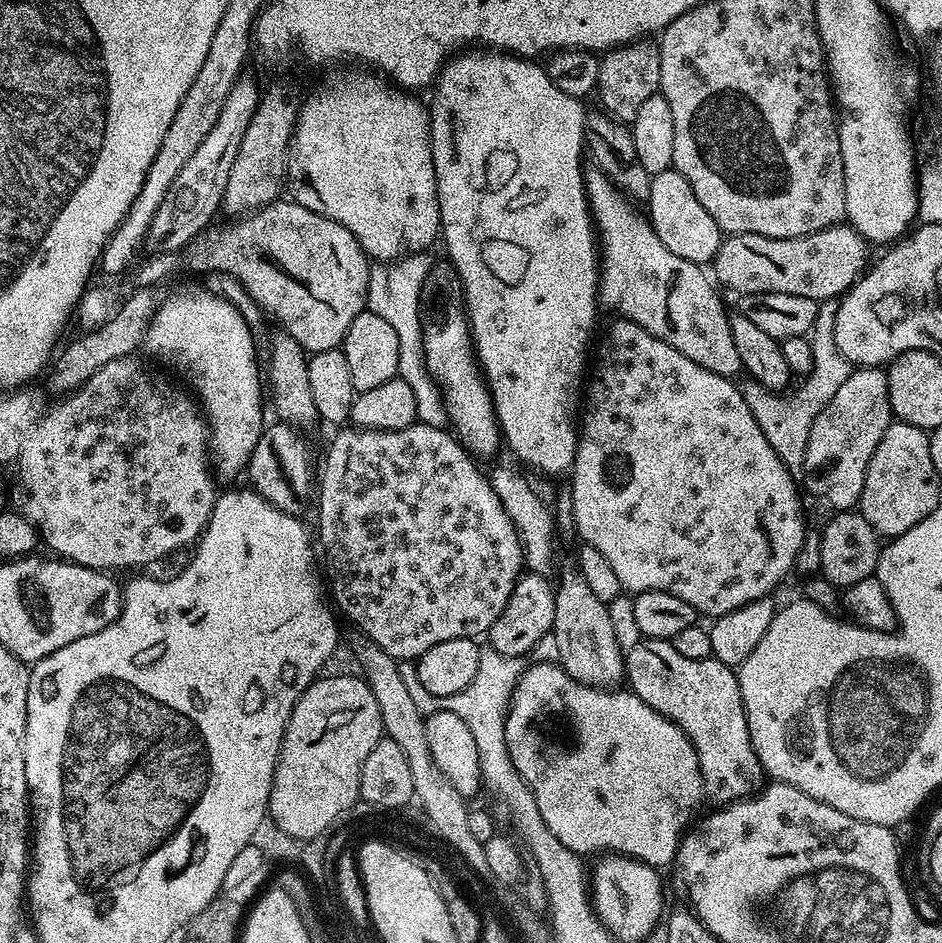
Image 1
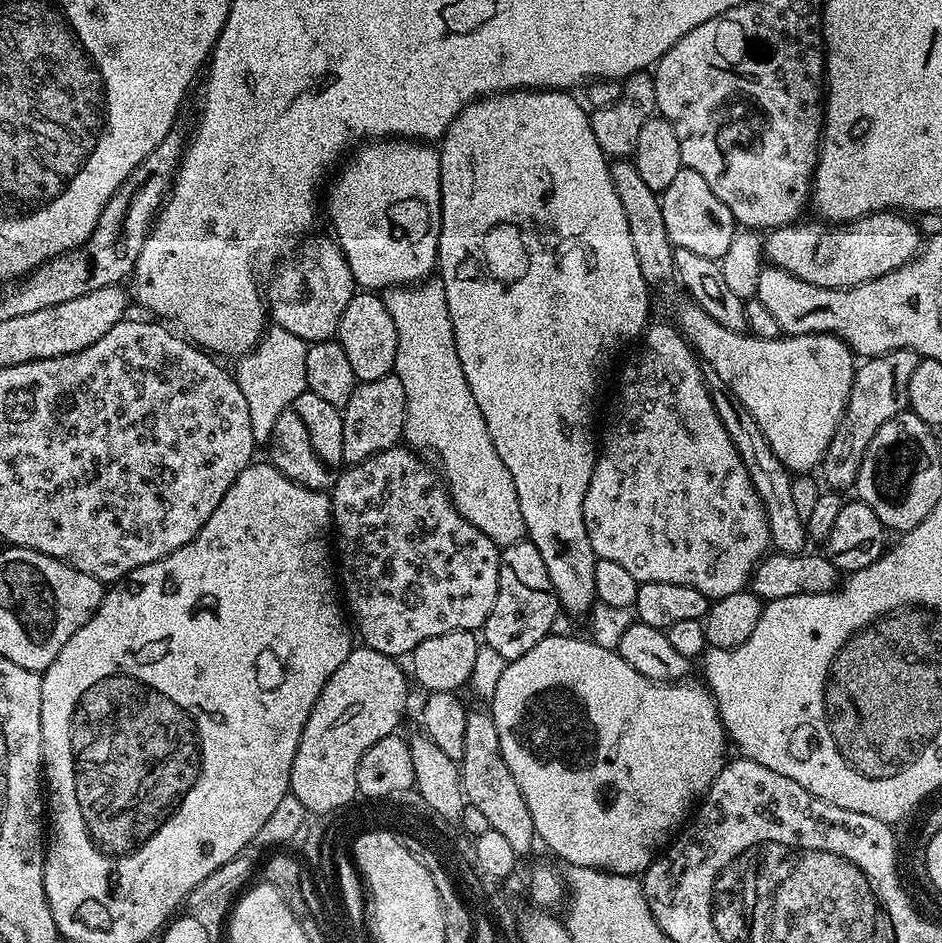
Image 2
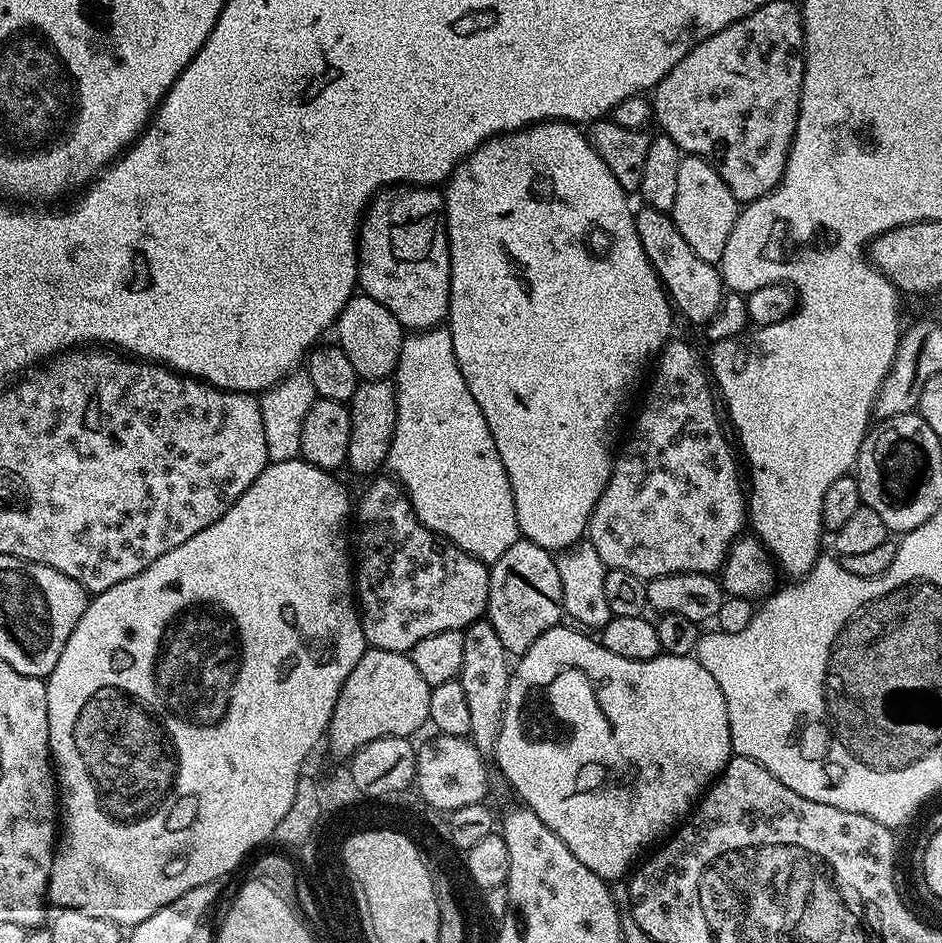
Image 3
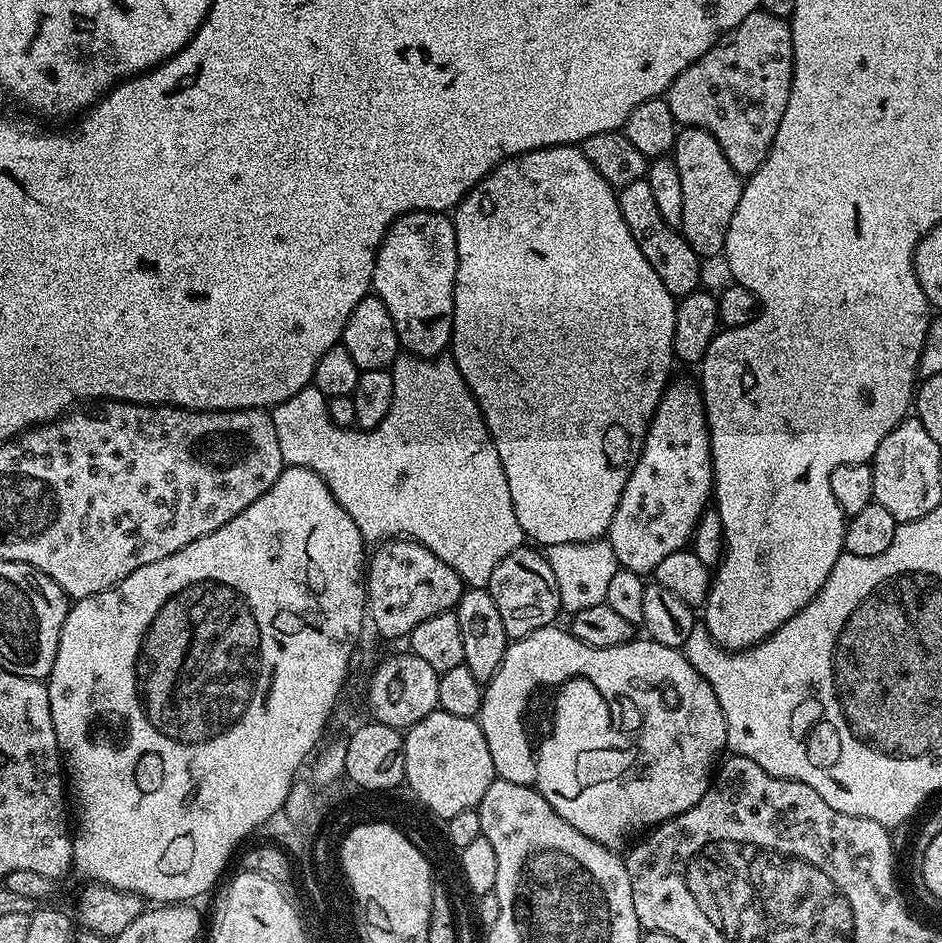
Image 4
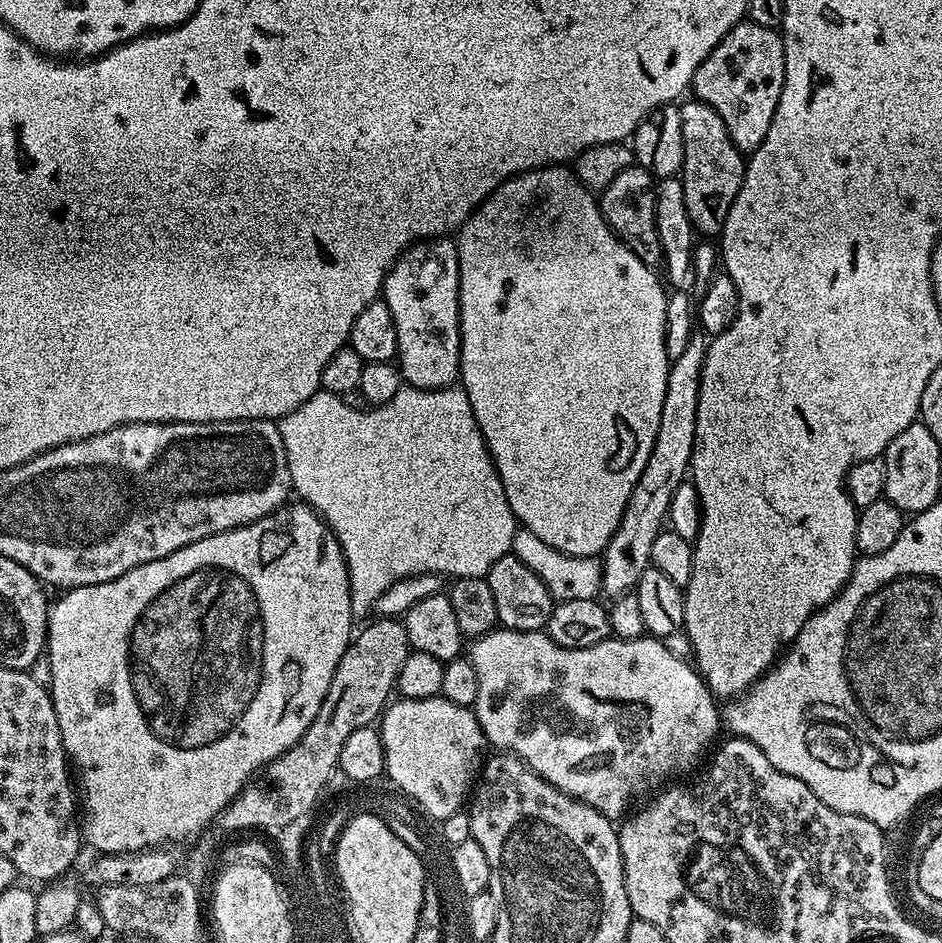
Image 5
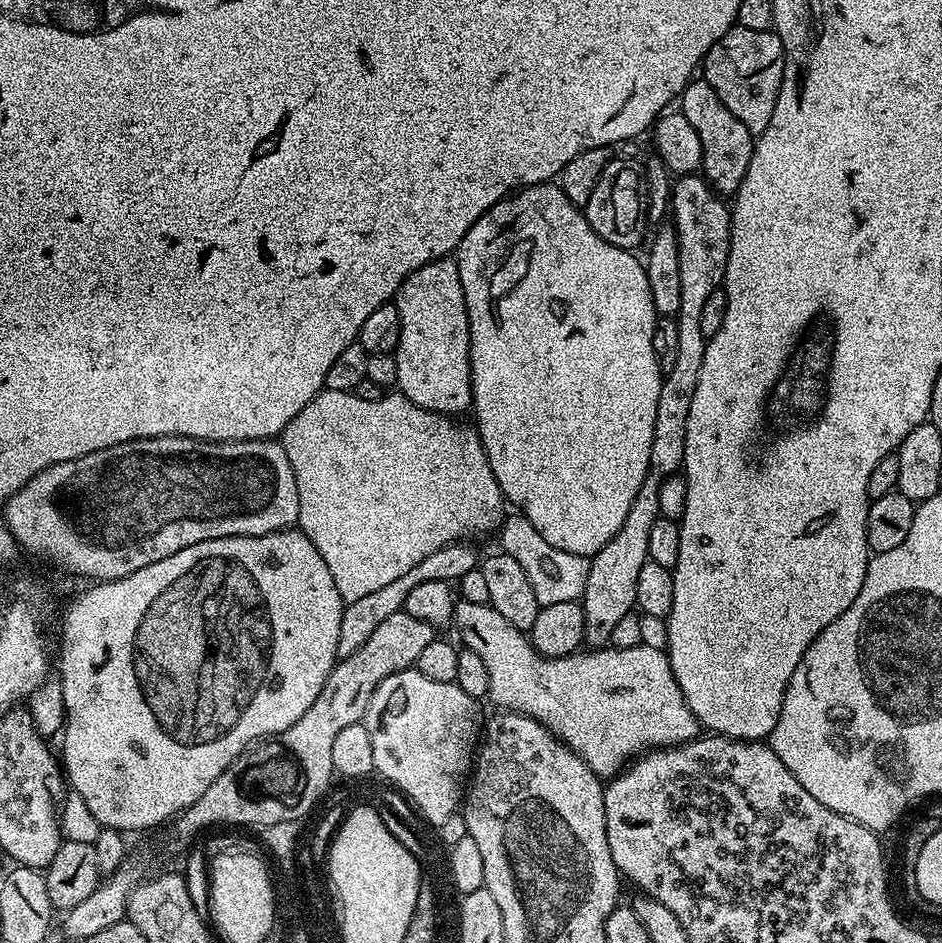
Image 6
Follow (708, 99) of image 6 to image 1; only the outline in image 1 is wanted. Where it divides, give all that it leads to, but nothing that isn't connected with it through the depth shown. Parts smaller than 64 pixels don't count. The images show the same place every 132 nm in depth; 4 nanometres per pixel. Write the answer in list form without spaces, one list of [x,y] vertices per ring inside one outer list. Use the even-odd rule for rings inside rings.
[[[670,167],[652,177],[646,207],[646,215],[652,221],[654,234],[662,238],[662,246],[666,246],[670,254],[678,254],[678,258],[686,258],[686,262],[701,266],[711,265],[715,261],[722,239],[720,227],[714,218],[710,218],[706,206],[698,202],[694,190],[690,190],[690,182],[686,182],[686,178],[682,178],[682,174],[678,174],[675,168]]]

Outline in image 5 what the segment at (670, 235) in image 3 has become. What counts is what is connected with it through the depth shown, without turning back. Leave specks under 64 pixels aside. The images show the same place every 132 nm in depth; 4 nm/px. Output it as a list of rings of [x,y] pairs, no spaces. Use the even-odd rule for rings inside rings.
[[[633,166],[622,170],[610,186],[606,186],[604,191],[599,193],[600,209],[606,218],[606,222],[612,227],[619,240],[642,262],[653,266],[663,265],[664,255],[662,254],[662,242],[658,238],[658,226],[656,225],[656,184],[654,177],[645,168]]]

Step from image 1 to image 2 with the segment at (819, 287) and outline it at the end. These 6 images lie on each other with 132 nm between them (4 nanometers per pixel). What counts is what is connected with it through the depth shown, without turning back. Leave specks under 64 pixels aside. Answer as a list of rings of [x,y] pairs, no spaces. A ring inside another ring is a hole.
[[[889,210],[886,212],[870,212],[867,216],[861,216],[858,220],[849,220],[847,222],[815,222],[816,224],[797,222],[791,226],[771,229],[771,231],[763,237],[762,252],[771,267],[786,270],[790,274],[794,274],[794,278],[802,278],[802,282],[810,282],[814,286],[822,286],[823,288],[857,288],[858,285],[870,282],[874,278],[882,278],[882,274],[890,274],[902,266],[906,266],[908,262],[914,259],[917,252],[920,251],[922,247],[922,236],[920,240],[921,229],[919,227],[916,229],[907,219],[911,220],[907,215],[901,214],[899,211]]]

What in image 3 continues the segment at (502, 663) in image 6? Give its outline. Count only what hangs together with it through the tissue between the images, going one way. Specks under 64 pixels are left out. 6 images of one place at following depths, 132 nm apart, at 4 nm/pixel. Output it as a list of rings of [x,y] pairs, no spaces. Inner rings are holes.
[[[557,626],[546,630],[546,634],[542,634],[542,638],[534,642],[534,646],[522,653],[517,664],[515,661],[508,679],[508,693],[505,696],[504,714],[494,757],[496,756],[496,764],[500,767],[501,774],[508,779],[509,786],[524,799],[521,800],[523,807],[538,814],[541,822],[554,830],[554,834],[558,834],[558,838],[562,838],[566,846],[570,846],[570,854],[574,854],[574,858],[578,858],[578,862],[582,862],[586,870],[594,870],[598,878],[615,882],[619,876],[629,875],[630,869],[637,863],[636,855],[647,844],[655,845],[661,838],[667,837],[695,809],[712,781],[724,771],[734,755],[730,738],[730,718],[726,714],[726,698],[722,698],[718,682],[714,682],[710,670],[698,663],[695,655],[661,654],[649,660],[635,660],[606,650],[600,645],[599,639],[592,637],[591,640],[588,637],[591,635],[575,627],[564,627]]]

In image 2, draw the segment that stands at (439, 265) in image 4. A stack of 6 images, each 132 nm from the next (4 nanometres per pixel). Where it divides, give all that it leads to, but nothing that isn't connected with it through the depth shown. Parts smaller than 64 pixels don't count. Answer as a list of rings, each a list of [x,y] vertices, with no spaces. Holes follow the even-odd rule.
[[[377,138],[361,143],[343,164],[344,169],[337,174],[336,181],[328,192],[328,216],[332,219],[332,228],[336,231],[335,239],[344,251],[344,257],[357,285],[364,290],[387,290],[415,286],[427,281],[438,264],[436,255],[440,237],[439,151],[428,142]]]

